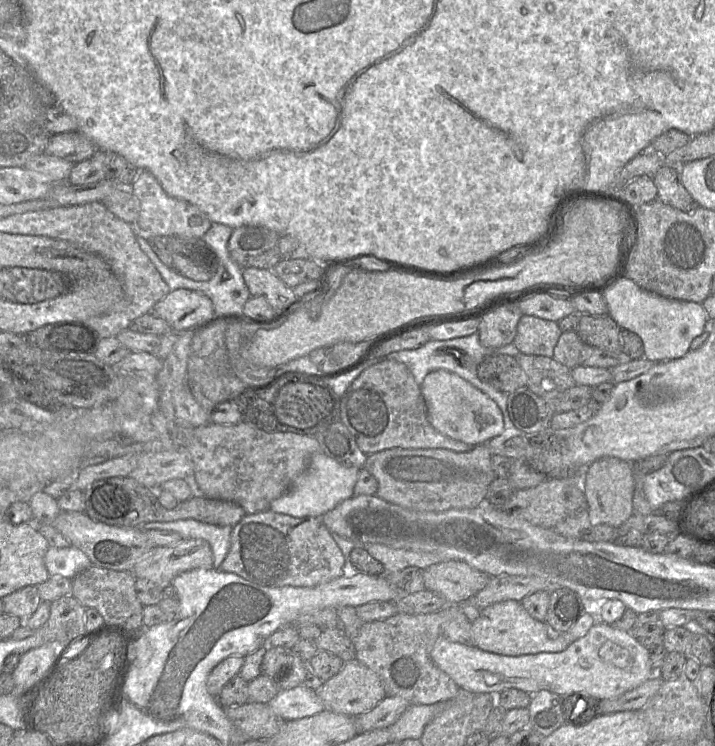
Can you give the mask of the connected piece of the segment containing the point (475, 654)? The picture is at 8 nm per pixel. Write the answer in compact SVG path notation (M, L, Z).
M603 622L595 623L585 636L570 643L564 651L558 653L542 652L532 655L505 656L440 637L432 647L431 658L460 689L472 693L500 693L505 689L514 688L528 695L546 690L562 697L581 694L597 700L605 700L618 697L656 675L650 660L649 649L639 643L631 632Z

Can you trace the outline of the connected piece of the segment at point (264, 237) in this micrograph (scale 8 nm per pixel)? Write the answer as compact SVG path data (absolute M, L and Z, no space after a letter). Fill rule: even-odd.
M243 225L233 229L228 251L232 260L244 268L250 259L272 250L280 238L280 234L267 227Z

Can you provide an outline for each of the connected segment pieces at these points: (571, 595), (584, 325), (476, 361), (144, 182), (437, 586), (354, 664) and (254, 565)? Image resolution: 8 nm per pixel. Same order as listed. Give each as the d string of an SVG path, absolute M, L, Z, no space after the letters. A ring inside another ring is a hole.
M568 588L549 591L549 606L545 623L556 633L565 634L585 613L582 599Z
M608 313L600 316L579 315L577 333L584 344L612 352L621 352L621 328Z
M475 332L469 336L458 337L458 338L453 338L448 340L430 340L427 343L425 343L423 346L417 349L392 352L386 358L405 364L410 370L410 372L412 373L416 383L419 386L422 384L425 376L428 373L438 369L445 369L447 371L450 371L459 375L461 378L468 381L474 387L476 387L481 392L489 396L500 408L503 414L503 419L504 419L503 432L486 443L487 446L494 453L494 451L499 450L501 446L505 443L505 441L507 441L508 439L516 436L523 437L526 435L525 433L517 429L509 418L508 411L507 411L507 395L508 394L502 391L499 391L498 389L493 387L491 384L479 379L479 377L477 376L477 369L479 364L488 356L505 354L505 355L510 355L512 357L517 357L519 353L520 353L519 350L513 343L510 343L508 345L505 345L499 348L485 347L480 343L479 335L477 332Z
M147 170L138 171L138 175L135 180L132 181L129 190L137 198L140 206L139 216L134 223L134 232L137 237L140 235L147 240L155 237L173 236L181 238L202 238L212 225L212 222L208 219L208 217L196 206L184 200L169 196L164 191L155 176Z
M443 561L424 569L426 590L443 596L447 605L458 605L481 591L490 577L465 562Z
M356 659L345 662L342 669L329 680L323 682L316 692L325 710L350 717L370 711L386 696L385 688L378 675Z
M265 510L247 514L232 528L230 548L219 569L267 587L315 587L343 575L346 560L331 532L319 517L293 517Z

